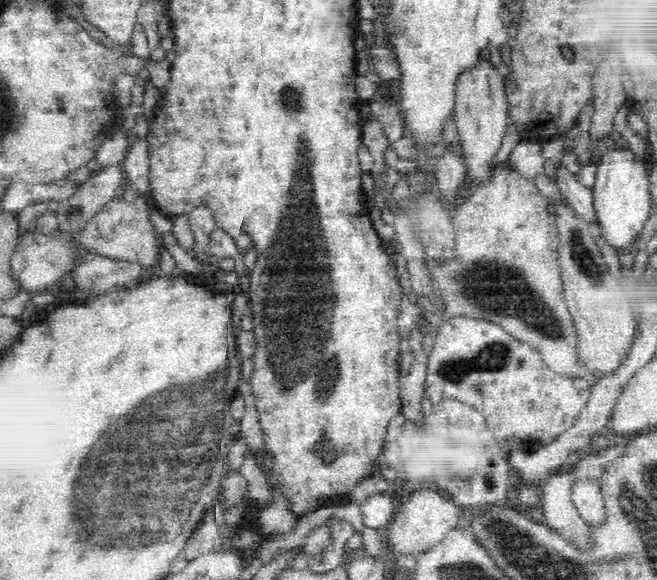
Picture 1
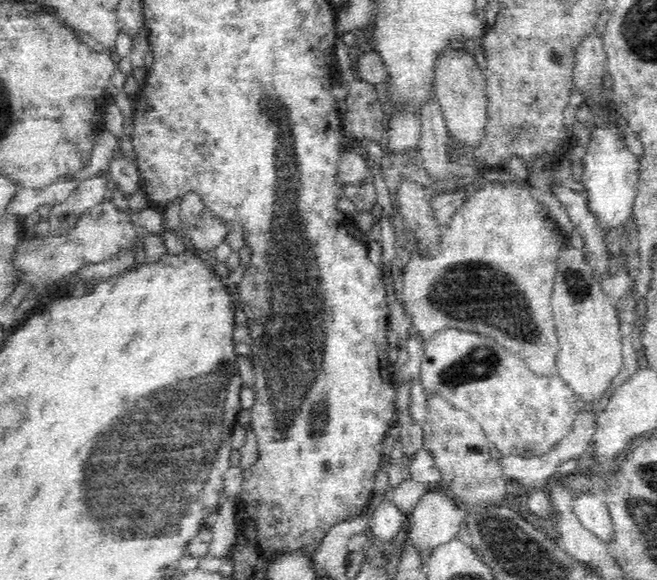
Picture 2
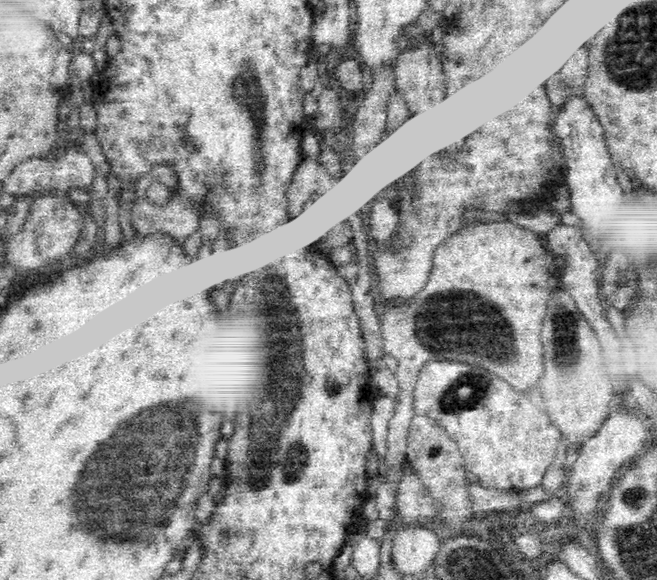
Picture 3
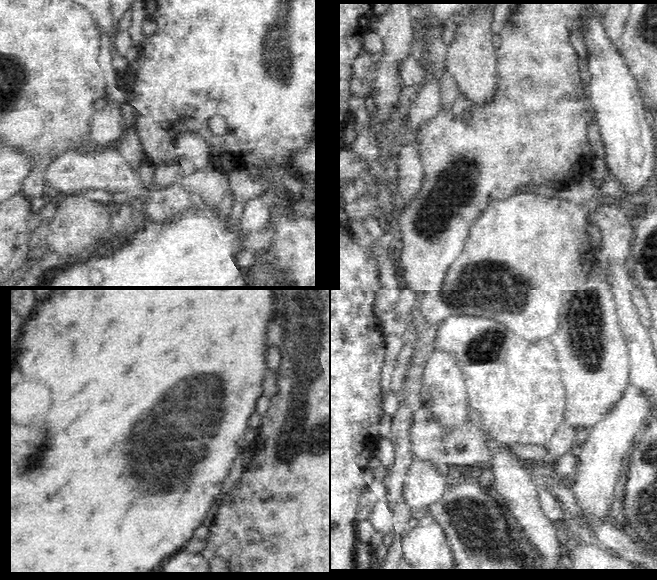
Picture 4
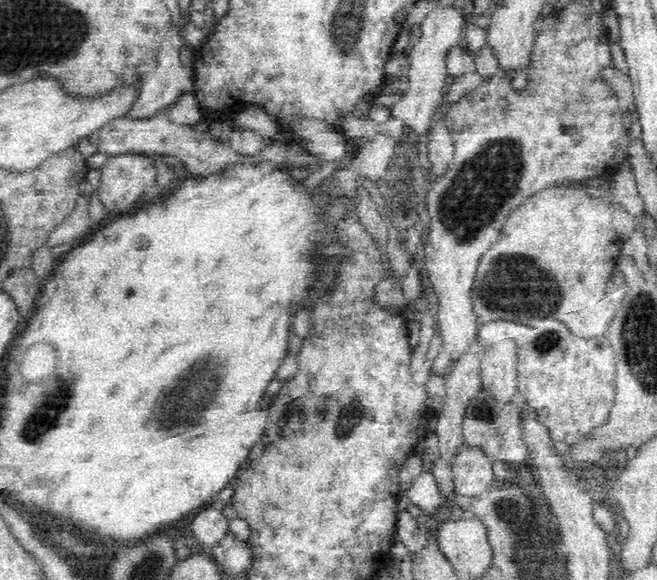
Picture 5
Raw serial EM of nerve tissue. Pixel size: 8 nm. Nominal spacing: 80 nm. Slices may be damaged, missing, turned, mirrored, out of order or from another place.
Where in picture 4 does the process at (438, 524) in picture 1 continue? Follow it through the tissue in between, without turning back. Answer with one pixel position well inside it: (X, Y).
(424, 486)

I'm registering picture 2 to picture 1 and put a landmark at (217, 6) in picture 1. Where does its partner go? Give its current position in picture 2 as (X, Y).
(193, 14)

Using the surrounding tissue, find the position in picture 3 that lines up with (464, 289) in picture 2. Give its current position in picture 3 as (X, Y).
(450, 318)

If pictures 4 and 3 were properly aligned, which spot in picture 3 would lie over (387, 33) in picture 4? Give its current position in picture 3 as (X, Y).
(331, 40)

